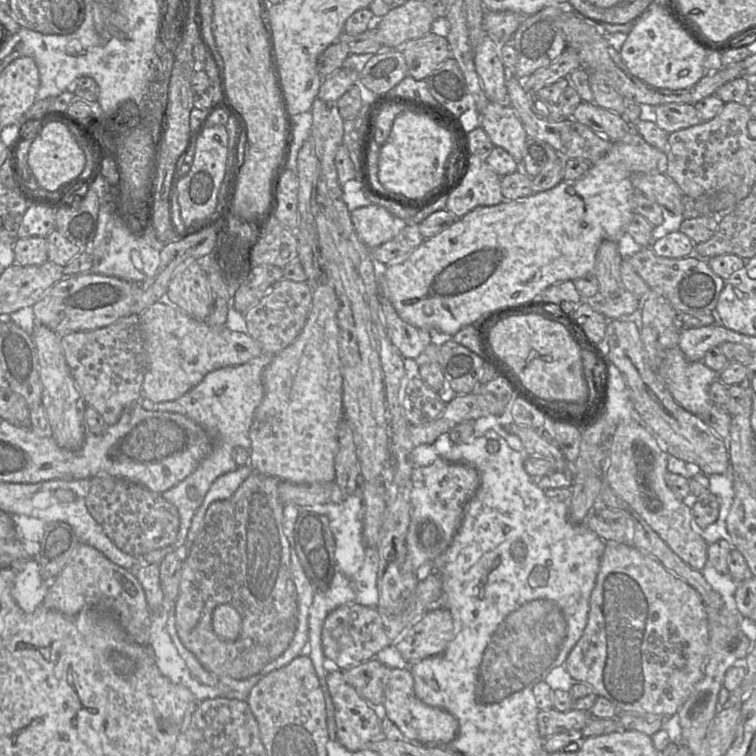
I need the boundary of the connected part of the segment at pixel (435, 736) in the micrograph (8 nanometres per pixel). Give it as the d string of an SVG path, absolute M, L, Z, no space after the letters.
M410 669L389 670L385 699L381 709L385 719L395 724L404 739L423 745L450 745L458 734L457 719L449 712L422 702L415 694L414 679Z

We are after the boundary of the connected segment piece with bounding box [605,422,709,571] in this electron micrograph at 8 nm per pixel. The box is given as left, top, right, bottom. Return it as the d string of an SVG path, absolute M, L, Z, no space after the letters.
M637 422L620 423L610 441L605 481L688 566L701 571L707 561L708 544L692 529L691 508L665 482L668 453L653 434Z

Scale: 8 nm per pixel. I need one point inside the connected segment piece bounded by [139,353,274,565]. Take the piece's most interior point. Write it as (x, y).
(223, 403)

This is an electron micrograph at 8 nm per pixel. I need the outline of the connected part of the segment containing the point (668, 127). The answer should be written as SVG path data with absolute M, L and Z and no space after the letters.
M662 104L654 107L654 113L654 122L668 134L702 122L693 104Z

